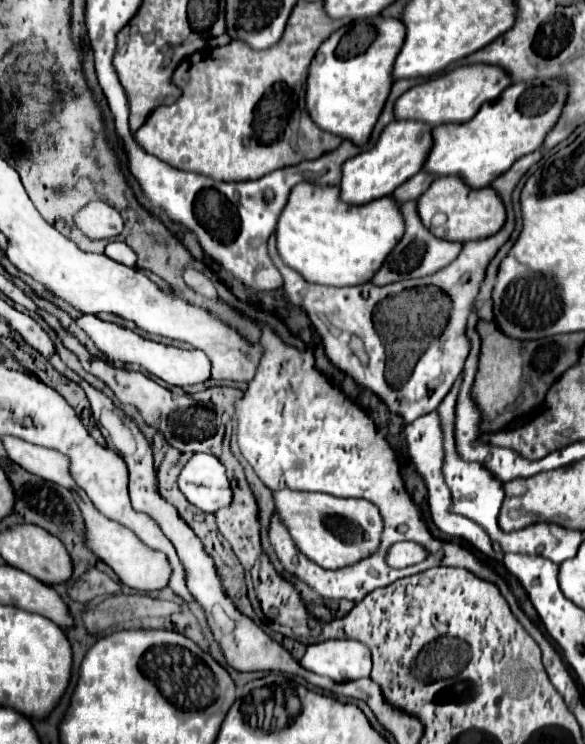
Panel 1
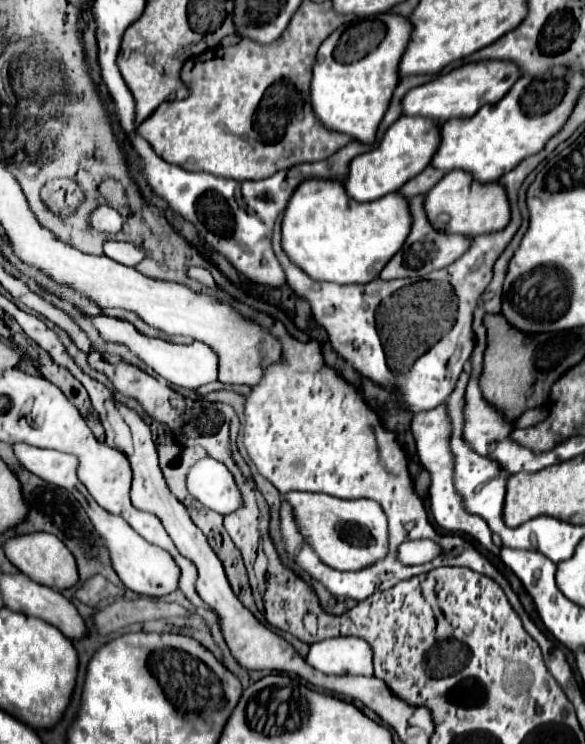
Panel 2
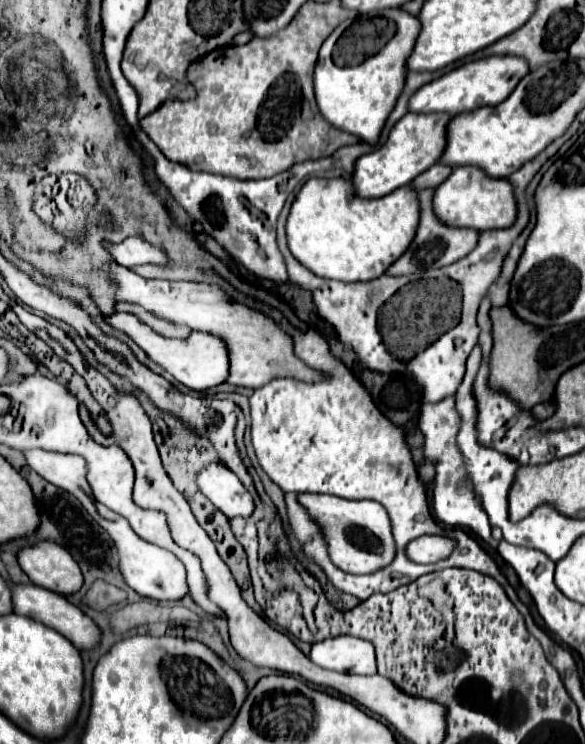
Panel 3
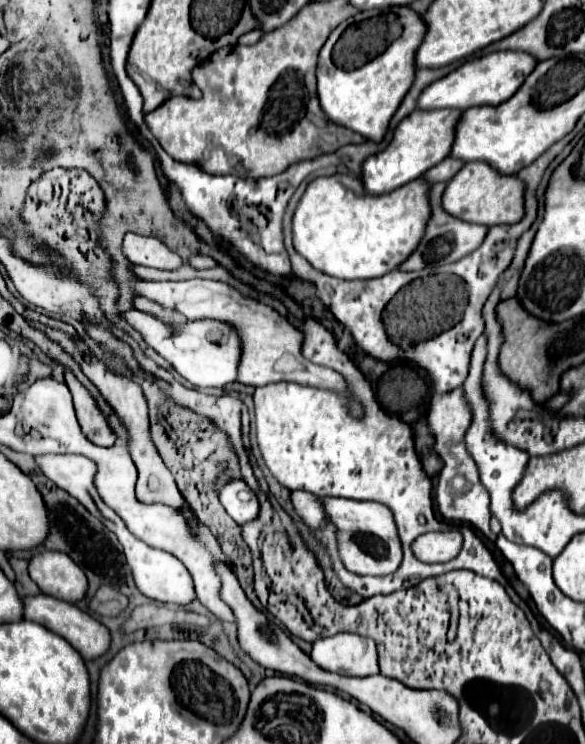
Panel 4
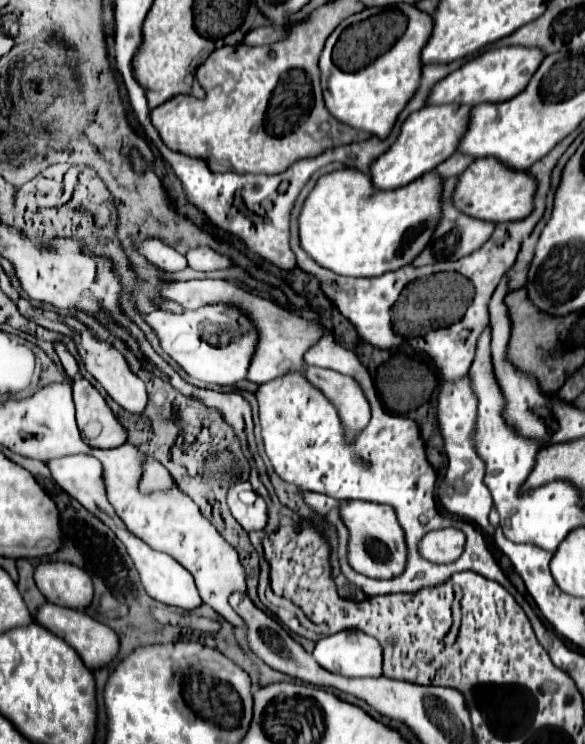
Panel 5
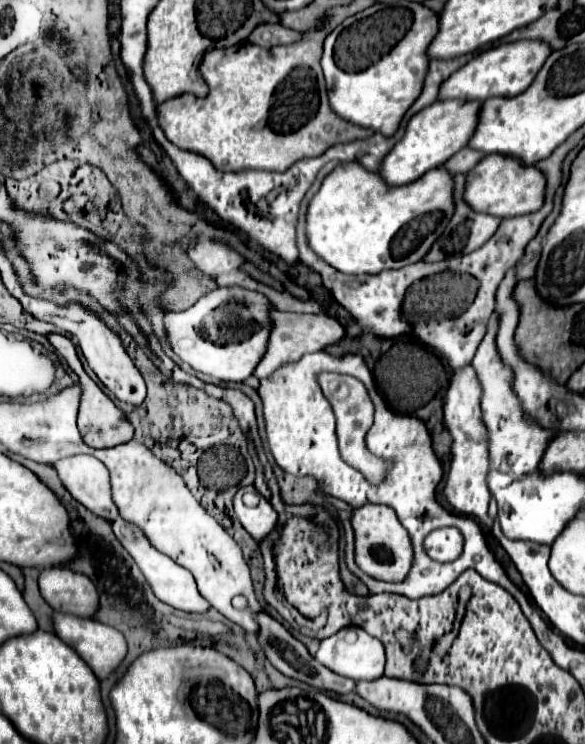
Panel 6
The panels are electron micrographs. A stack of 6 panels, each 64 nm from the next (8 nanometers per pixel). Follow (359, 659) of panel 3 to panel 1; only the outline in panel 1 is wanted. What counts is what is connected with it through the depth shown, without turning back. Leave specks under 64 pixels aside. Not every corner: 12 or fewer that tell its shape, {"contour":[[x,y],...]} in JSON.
{"contour":[[356,640],[308,646],[300,664],[336,682],[368,678],[370,650]]}

